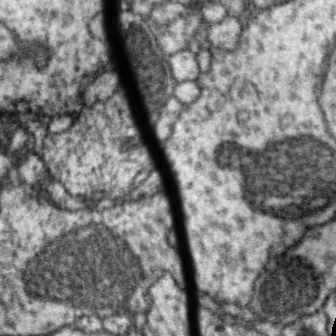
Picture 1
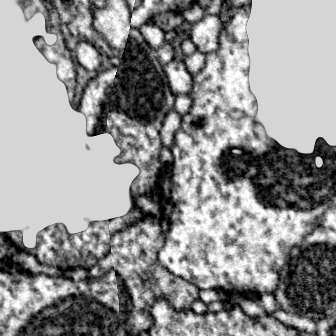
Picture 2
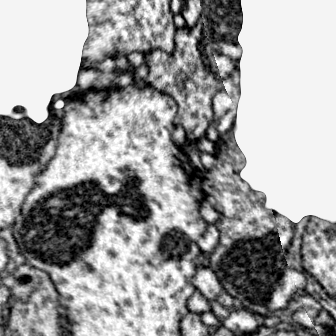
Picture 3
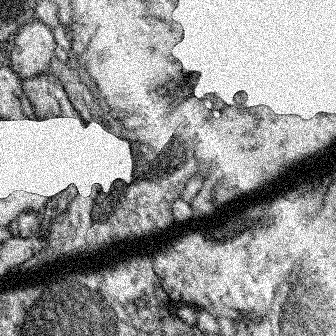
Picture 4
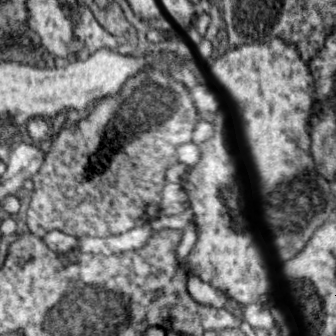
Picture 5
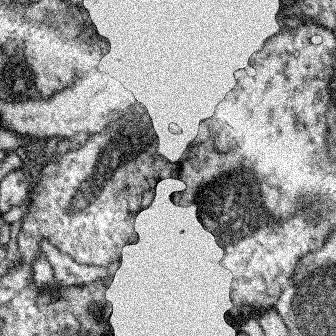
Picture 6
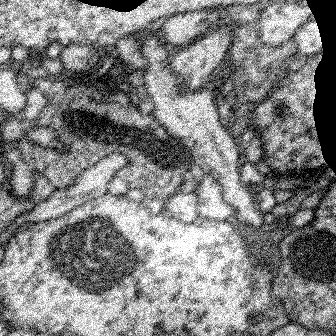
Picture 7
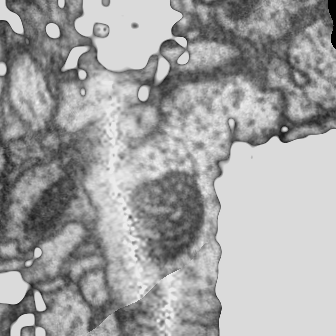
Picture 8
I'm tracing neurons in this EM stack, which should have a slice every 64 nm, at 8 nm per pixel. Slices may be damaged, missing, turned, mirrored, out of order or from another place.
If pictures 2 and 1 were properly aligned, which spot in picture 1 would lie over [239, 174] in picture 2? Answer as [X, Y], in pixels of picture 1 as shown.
[225, 169]

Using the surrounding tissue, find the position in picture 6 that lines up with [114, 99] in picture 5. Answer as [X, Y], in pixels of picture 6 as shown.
[108, 123]

